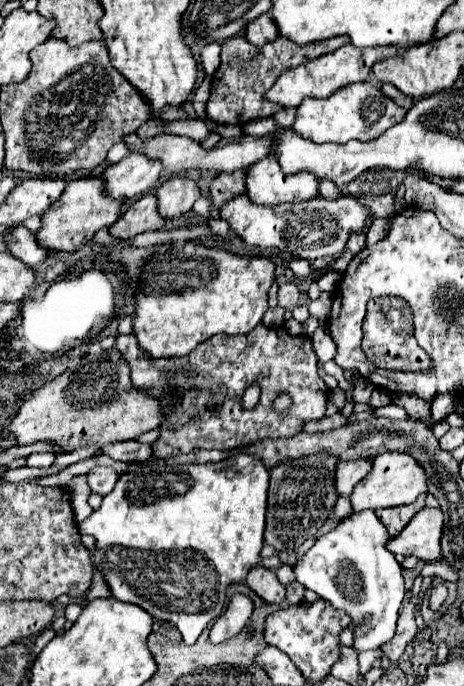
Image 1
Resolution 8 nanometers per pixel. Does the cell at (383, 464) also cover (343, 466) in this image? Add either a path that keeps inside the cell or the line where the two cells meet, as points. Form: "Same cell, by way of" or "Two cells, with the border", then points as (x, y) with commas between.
Two cells, with the border (350, 496), (352, 494), (352, 491), (354, 490), (354, 487), (360, 481), (363, 481), (363, 478), (366, 478), (367, 474), (370, 473), (373, 458)

